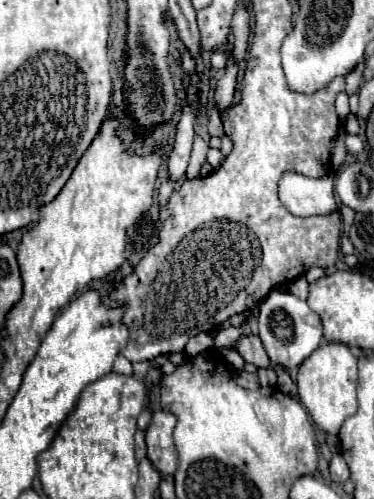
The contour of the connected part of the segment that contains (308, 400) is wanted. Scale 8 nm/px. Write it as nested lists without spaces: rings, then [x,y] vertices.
[[[324,343],[300,365],[296,379],[298,397],[322,431],[336,435],[344,419],[356,413],[358,407],[356,379],[358,379],[358,359],[346,345]]]

